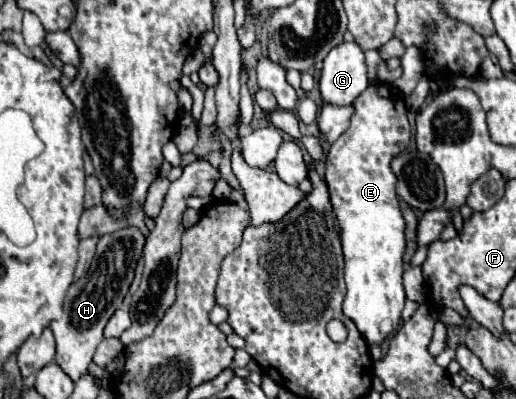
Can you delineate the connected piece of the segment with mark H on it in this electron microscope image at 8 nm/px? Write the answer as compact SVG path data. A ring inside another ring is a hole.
M128 226L112 234L104 234L98 242L96 256L90 264L86 280L76 280L74 290L68 290L64 316L50 324L56 338L56 362L76 382L84 370L88 370L92 356L102 342L102 330L110 316L122 306L122 300L134 280L134 270L144 250L144 234L140 228Z

